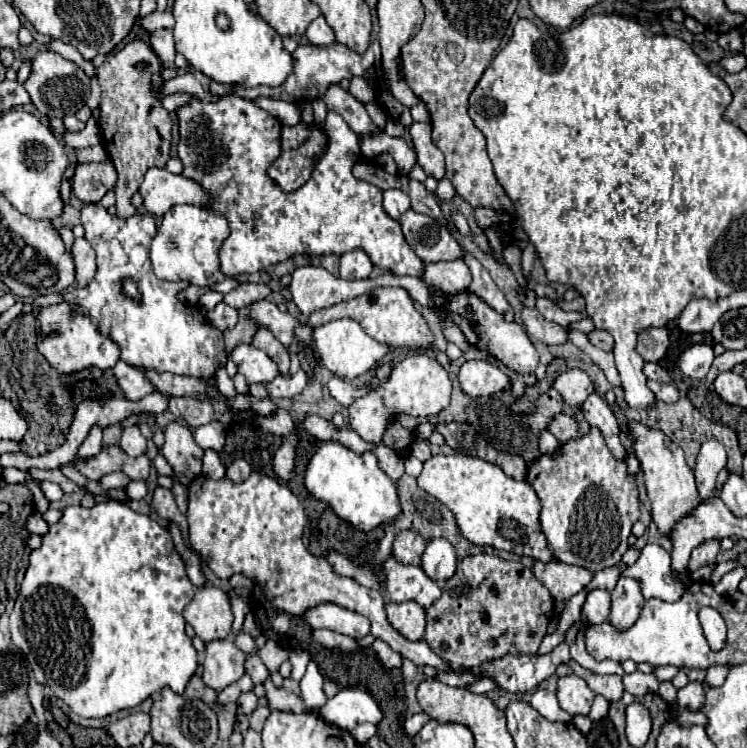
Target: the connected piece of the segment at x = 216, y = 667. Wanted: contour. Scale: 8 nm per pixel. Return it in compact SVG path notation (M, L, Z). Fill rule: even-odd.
M211 640L205 646L203 662L203 682L221 692L225 686L237 682L243 676L245 654L235 646L233 640Z

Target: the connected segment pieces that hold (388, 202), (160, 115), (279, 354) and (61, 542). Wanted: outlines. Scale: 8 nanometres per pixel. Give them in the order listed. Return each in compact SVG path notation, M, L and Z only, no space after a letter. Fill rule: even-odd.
M385 190L383 192L383 210L393 218L399 220L401 214L405 214L409 210L409 196L401 190Z
M143 40L129 42L123 50L109 54L107 60L99 66L97 80L99 80L99 86L103 90L101 104L99 104L99 108L101 108L101 118L99 118L101 142L103 142L113 166L115 166L115 170L119 174L119 180L117 180L117 202L115 202L119 218L129 218L129 216L135 214L135 208L133 208L129 198L131 198L133 192L139 190L139 186L143 182L143 176L145 176L145 170L151 168L151 166L163 168L167 164L167 160L169 160L171 120L169 120L167 110L161 106L159 98L153 94L153 88L151 88L151 76L155 72L159 72L159 70L161 70L159 56Z
M259 326L257 334L253 338L253 346L267 352L267 356L271 356L271 360L275 360L281 376L289 374L289 352L275 340L275 336L269 330Z
M115 500L89 510L69 506L61 520L49 526L41 548L31 552L9 628L13 644L25 654L39 684L51 686L75 714L103 718L141 704L163 686L183 694L197 668L197 652L185 634L183 618L183 608L195 592L169 532L155 520Z

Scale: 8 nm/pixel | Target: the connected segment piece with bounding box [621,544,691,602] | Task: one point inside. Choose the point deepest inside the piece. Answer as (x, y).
(653, 569)

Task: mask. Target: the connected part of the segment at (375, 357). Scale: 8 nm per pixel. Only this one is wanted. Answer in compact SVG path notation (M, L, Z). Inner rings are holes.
M349 318L343 320L333 320L325 326L319 326L313 330L313 338L315 338L315 346L317 346L317 354L323 360L325 368L331 370L333 374L345 378L345 380L353 380L365 372L369 372L371 368L375 368L375 364L387 356L389 352L393 352L395 348L387 348L385 344L375 342L373 338L369 338L363 328Z

